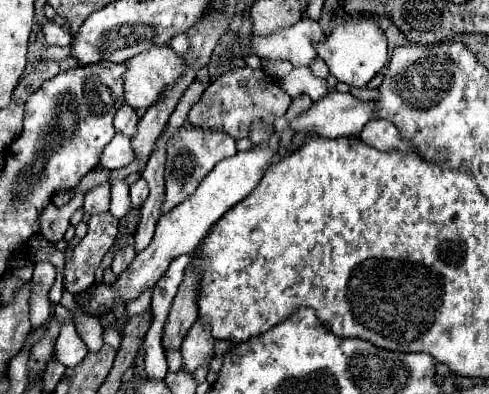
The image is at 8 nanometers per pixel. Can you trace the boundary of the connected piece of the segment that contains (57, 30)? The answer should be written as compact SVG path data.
M48 21L48 23L42 27L42 31L44 31L44 37L46 37L46 43L48 43L48 45L66 47L66 45L72 43L72 35L70 35L64 27L56 25L54 21Z

